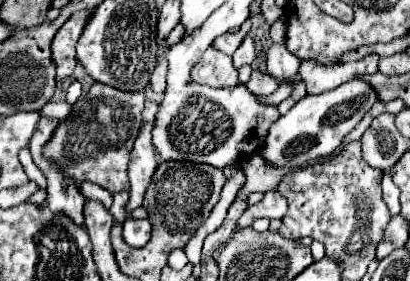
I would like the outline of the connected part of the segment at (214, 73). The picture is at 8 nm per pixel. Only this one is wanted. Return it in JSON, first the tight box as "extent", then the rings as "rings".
{"extent":[192,45,238,87],"rings":[[[212,45],[202,53],[200,61],[192,69],[194,81],[210,87],[234,87],[238,85],[238,73],[232,65],[232,57],[214,49]]]}

